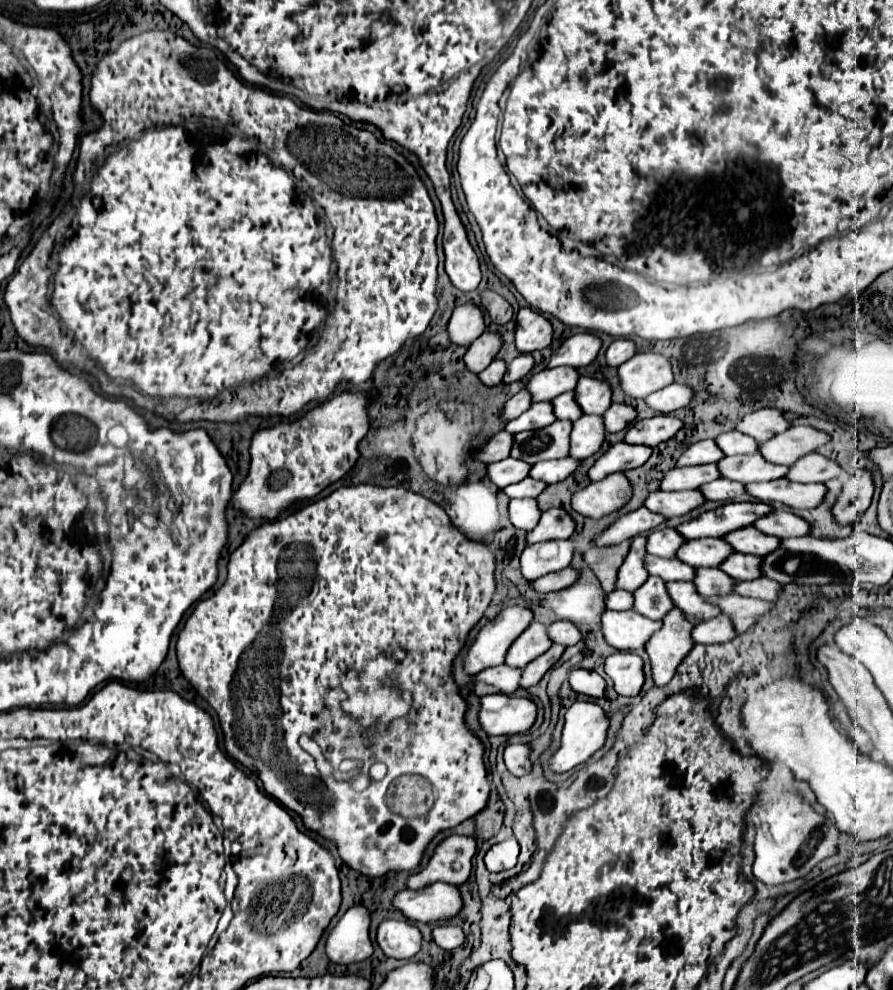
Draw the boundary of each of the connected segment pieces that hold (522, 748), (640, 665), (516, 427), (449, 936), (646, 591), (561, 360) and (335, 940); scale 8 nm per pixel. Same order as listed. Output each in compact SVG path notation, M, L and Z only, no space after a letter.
M508 745L504 751L504 763L508 771L516 777L528 775L532 771L532 761L530 761L530 745Z
M616 651L606 659L606 673L614 681L618 695L636 697L644 685L644 661L636 653Z
M552 401L532 403L532 407L526 413L522 413L518 419L512 419L506 425L506 431L520 433L520 431L528 431L528 429L542 429L554 421L556 421L556 417L554 417Z
M436 925L432 935L434 935L436 945L446 949L446 951L452 951L466 941L464 931L460 927L454 927L454 925Z
M656 575L634 591L634 609L652 621L664 619L664 615L674 609L674 601L666 591L666 583Z
M578 333L578 335L572 335L572 337L568 337L554 351L548 367L560 367L560 365L586 367L586 365L590 365L596 359L600 347L602 347L602 341L594 333Z
M362 905L350 907L326 941L330 961L340 965L360 963L374 953L370 941L370 911Z

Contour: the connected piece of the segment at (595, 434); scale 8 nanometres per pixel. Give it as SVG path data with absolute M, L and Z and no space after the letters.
M582 415L578 421L574 421L574 431L570 435L570 457L574 459L586 459L600 451L606 437L604 419L598 415Z

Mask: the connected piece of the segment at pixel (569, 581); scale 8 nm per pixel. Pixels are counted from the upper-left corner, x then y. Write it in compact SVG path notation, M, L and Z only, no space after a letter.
M566 567L558 573L548 573L546 577L540 577L536 581L532 581L534 589L540 591L540 593L550 593L550 591L560 591L560 589L566 589L570 585L574 585L580 577L580 571L572 569L572 567Z

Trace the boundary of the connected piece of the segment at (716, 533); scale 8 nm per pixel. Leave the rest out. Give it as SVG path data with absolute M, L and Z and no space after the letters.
M726 503L714 511L702 513L698 519L678 525L678 533L686 539L726 537L730 531L750 527L756 519L770 515L774 509L766 503Z

